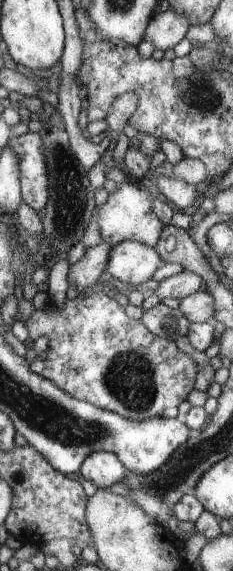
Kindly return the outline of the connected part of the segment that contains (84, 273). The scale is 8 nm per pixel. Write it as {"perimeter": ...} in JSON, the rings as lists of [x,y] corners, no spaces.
{"perimeter":[[[101,237],[96,246],[87,249],[86,254],[74,265],[70,265],[68,282],[76,286],[78,293],[91,287],[108,266],[111,250],[116,245],[109,244],[108,239]]]}

